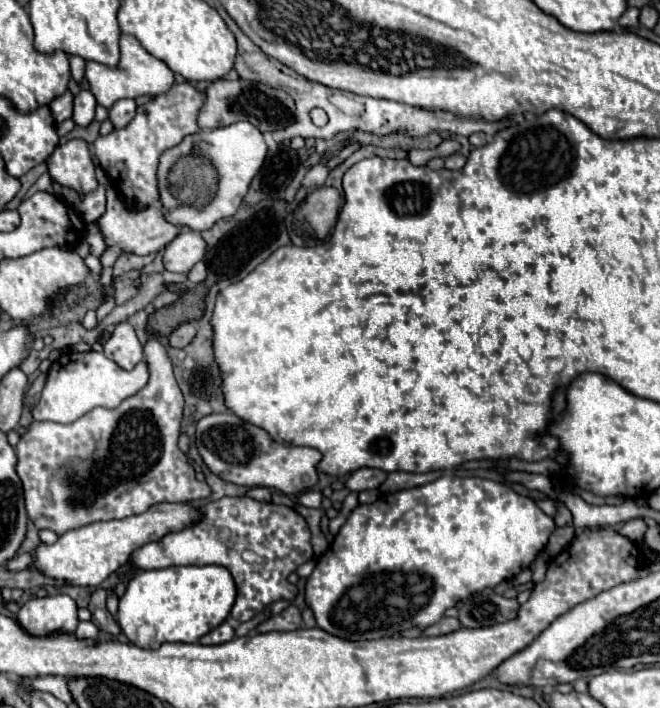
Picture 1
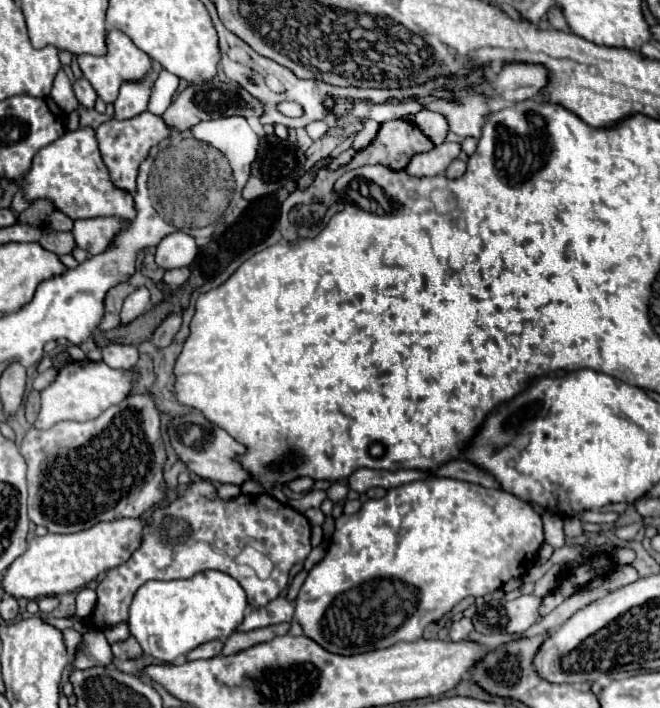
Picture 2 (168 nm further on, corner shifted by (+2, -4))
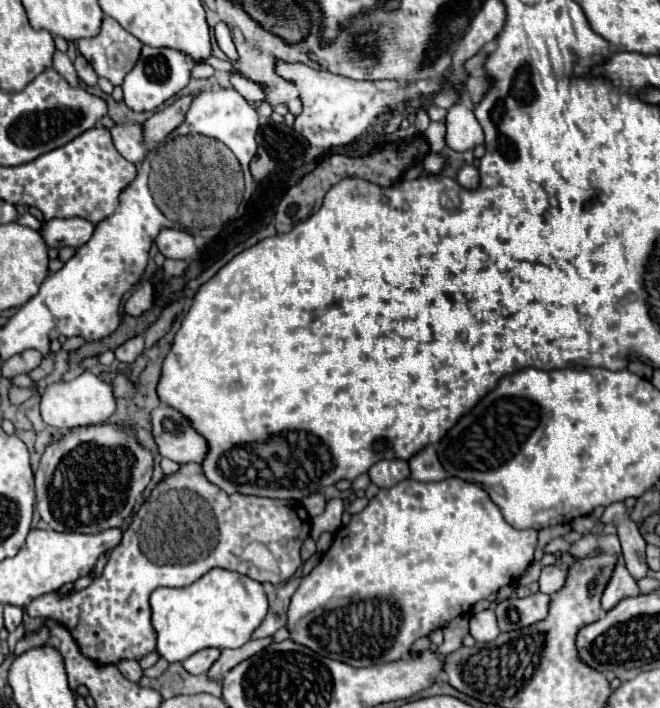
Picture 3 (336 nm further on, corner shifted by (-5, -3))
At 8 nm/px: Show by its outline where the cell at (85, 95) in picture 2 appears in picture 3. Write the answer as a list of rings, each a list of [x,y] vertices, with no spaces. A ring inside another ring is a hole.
[[[82,55],[76,57],[74,67],[76,67],[76,73],[78,73],[80,81],[84,81],[88,87],[96,87],[96,83],[98,83],[98,75],[94,73],[94,69],[88,65],[88,61],[86,61]]]

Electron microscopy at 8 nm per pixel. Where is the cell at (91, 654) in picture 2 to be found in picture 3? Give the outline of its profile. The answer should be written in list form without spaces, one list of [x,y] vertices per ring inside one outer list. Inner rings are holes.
[[[118,661],[118,671],[126,677],[126,679],[130,679],[130,681],[138,681],[140,677],[142,677],[142,667],[138,665],[138,661]]]

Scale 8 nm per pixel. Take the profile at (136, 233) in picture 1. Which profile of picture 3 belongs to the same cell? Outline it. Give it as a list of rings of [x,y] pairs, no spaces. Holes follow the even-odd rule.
[[[74,217],[74,219],[50,219],[46,223],[46,227],[40,231],[44,241],[48,243],[48,247],[82,247],[86,241],[90,241],[90,237],[94,235],[96,225]]]

